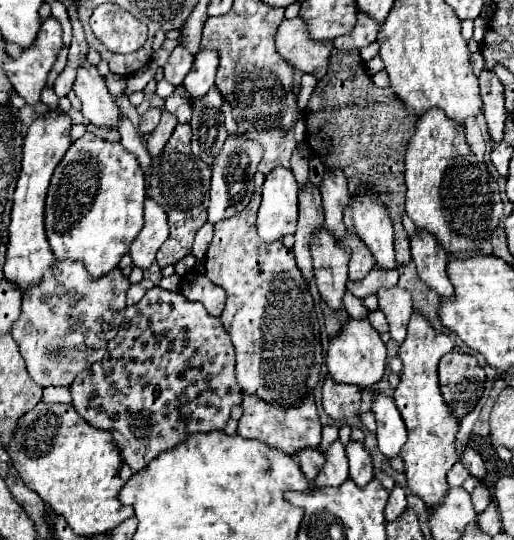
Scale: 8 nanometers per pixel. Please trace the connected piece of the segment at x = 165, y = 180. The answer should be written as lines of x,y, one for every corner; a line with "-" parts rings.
177,124
173,136
169,138
165,150
161,156
153,158
151,176
149,176
149,196
161,204
161,208
167,212
171,234
163,242
163,246
157,252
157,262
161,268
167,264
175,264
183,256
191,252
193,238
197,230
207,222
207,204
209,204
209,182
211,182
211,170
209,166
191,154
191,126
189,124

